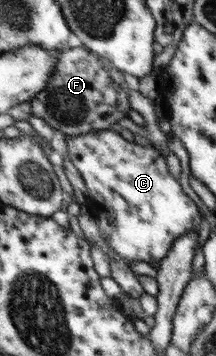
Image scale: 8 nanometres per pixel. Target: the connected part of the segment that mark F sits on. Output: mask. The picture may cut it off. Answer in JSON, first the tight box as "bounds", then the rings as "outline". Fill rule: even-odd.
{"bounds":[29,47,130,138],"outline":[[[82,47],[59,53],[51,81],[29,104],[31,115],[40,117],[67,138],[82,134],[93,135],[96,130],[108,130],[110,125],[125,117],[130,108],[126,93],[108,78],[98,57]]]}

